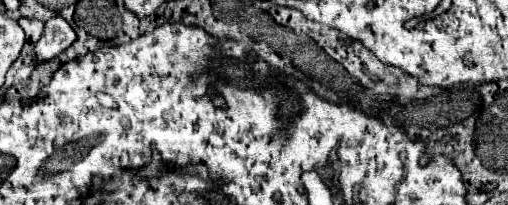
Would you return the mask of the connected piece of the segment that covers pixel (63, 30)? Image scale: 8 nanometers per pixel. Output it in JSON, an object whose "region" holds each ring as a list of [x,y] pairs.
{"region":[[[50,18],[46,22],[46,28],[42,32],[42,38],[34,46],[34,58],[36,62],[48,62],[56,58],[60,52],[64,52],[68,46],[72,46],[76,40],[76,32],[64,18]]]}

